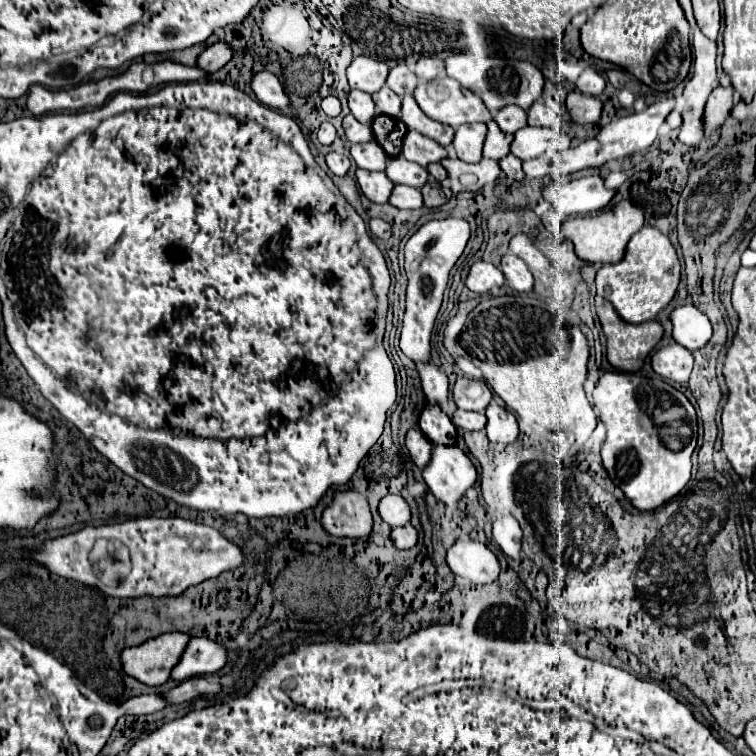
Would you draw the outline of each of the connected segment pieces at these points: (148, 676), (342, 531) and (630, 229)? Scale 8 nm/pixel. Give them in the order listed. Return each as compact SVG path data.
M171 632L161 634L157 638L149 638L139 646L123 648L123 672L147 686L161 686L169 680L171 668L179 662L187 642L187 634Z
M355 490L337 492L331 506L325 508L321 522L329 534L349 538L361 538L373 528L369 504Z
M621 200L605 210L599 210L597 214L589 214L589 216L571 216L565 218L561 232L567 240L573 242L575 246L575 254L585 260L585 262L619 262L625 254L625 246L629 242L629 238L643 226L643 212L631 204L629 200Z

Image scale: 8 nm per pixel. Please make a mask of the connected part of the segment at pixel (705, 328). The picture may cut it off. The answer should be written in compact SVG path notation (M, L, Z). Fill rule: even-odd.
M691 302L677 306L671 312L671 324L673 324L673 338L691 352L703 348L711 338L709 318Z

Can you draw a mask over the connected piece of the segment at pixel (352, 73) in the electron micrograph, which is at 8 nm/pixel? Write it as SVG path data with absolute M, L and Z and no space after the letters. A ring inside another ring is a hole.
M357 56L353 58L351 66L347 68L347 80L351 88L363 90L367 94L377 92L389 74L389 66L385 62L377 62L367 56Z

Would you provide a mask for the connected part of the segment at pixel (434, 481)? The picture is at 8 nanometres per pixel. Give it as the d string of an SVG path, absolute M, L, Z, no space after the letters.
M435 446L431 462L423 470L423 480L439 502L457 504L465 490L475 484L477 472L461 448Z

